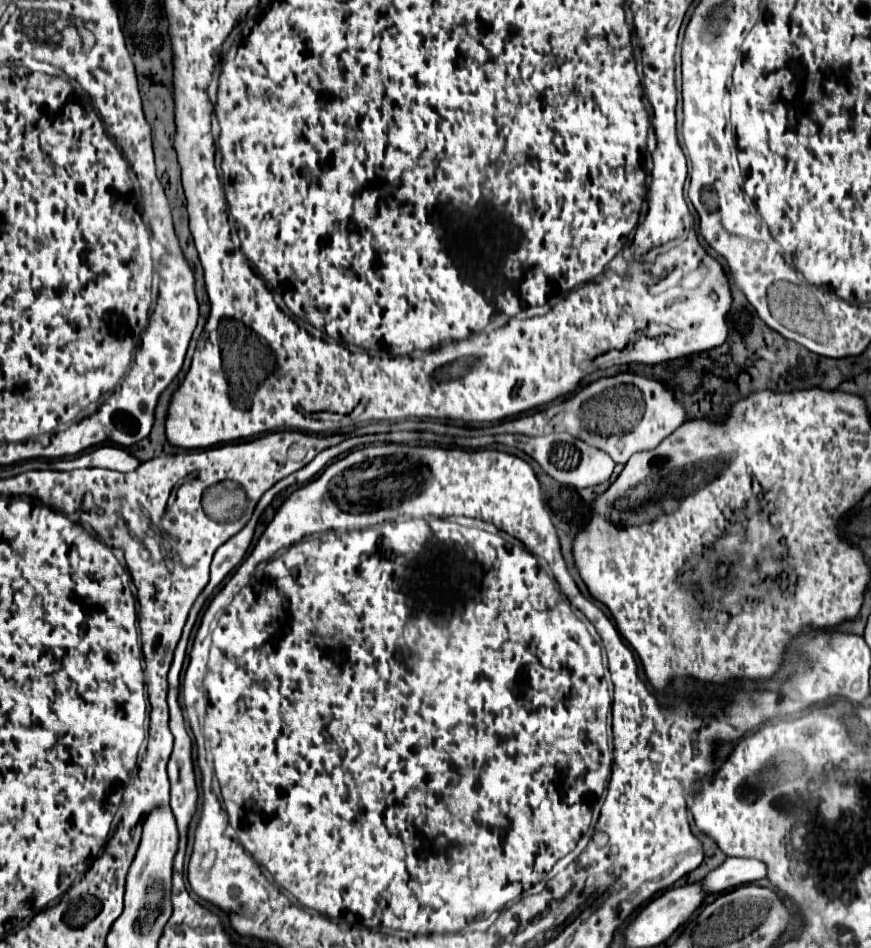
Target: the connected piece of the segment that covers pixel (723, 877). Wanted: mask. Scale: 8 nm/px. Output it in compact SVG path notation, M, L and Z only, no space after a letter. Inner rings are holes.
M727 857L717 869L709 871L699 885L705 893L723 893L727 889L763 879L767 873L765 865L757 859L739 859L739 857Z

